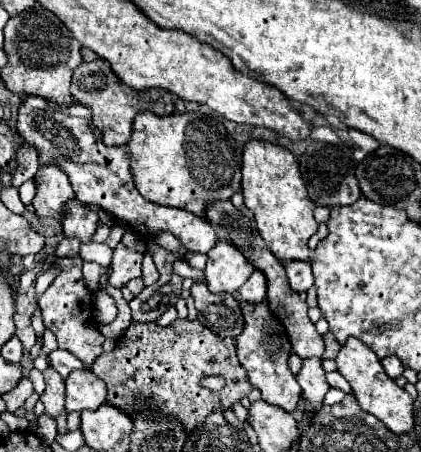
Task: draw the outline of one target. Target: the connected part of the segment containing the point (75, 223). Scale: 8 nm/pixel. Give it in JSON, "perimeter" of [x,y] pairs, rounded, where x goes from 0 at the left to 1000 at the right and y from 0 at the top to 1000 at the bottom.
{"perimeter":[[[164,445],[150,467],[150,520],[188,524],[192,538],[211,538],[230,507],[230,471],[197,458],[188,445]]]}

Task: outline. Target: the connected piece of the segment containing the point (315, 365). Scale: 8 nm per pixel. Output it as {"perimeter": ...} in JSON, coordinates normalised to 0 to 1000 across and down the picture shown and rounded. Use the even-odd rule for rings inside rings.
{"perimeter":[[[753,790],[720,794],[720,812],[705,825],[705,847],[720,861],[720,878],[729,887],[739,887],[753,905],[762,905],[762,887],[767,887],[772,869],[781,865],[781,847],[772,838],[762,794],[753,794]]]}

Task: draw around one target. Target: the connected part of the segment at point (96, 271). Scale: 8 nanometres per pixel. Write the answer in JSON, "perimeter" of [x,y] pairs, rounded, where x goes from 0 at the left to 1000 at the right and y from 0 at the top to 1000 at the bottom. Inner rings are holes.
{"perimeter":[[[211,577],[197,582],[202,626],[207,626],[207,635],[211,635],[221,648],[230,644],[230,631],[235,631],[235,613],[240,613],[240,604],[259,604],[259,591],[240,591],[240,586],[230,586],[230,582],[211,582]]]}

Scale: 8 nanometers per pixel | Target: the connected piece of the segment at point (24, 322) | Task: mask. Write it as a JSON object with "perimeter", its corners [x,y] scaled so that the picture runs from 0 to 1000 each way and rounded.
{"perimeter":[[[36,697],[36,719],[40,719],[40,746],[45,746],[45,754],[55,759],[55,772],[74,772],[78,763],[83,763],[83,754],[88,754],[88,741],[83,741],[83,728],[78,728],[78,719],[74,719],[74,701],[69,697]]]}

